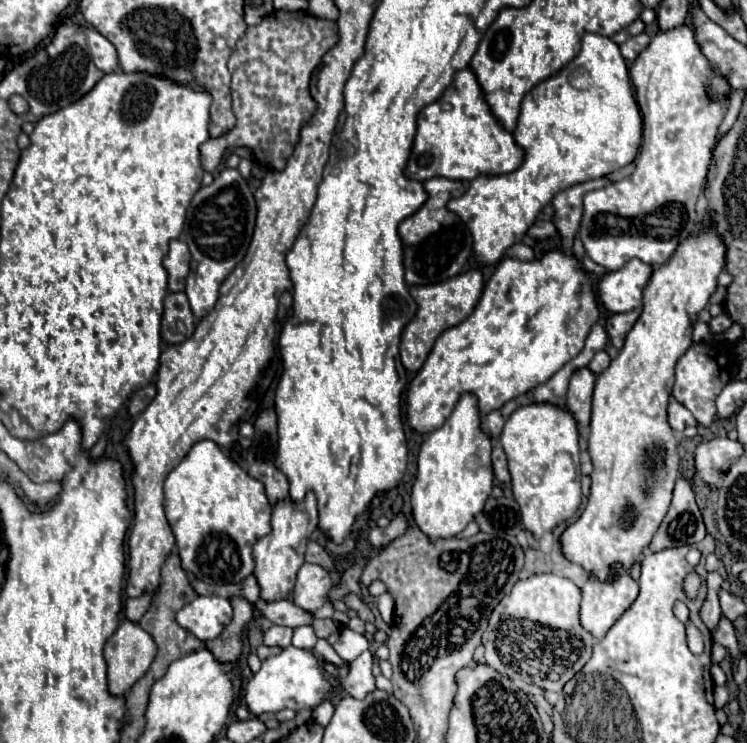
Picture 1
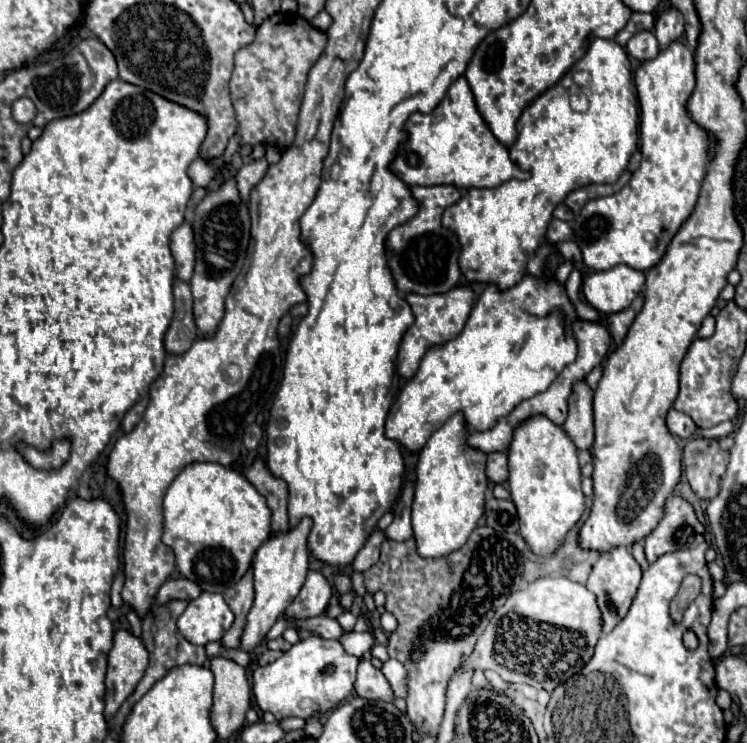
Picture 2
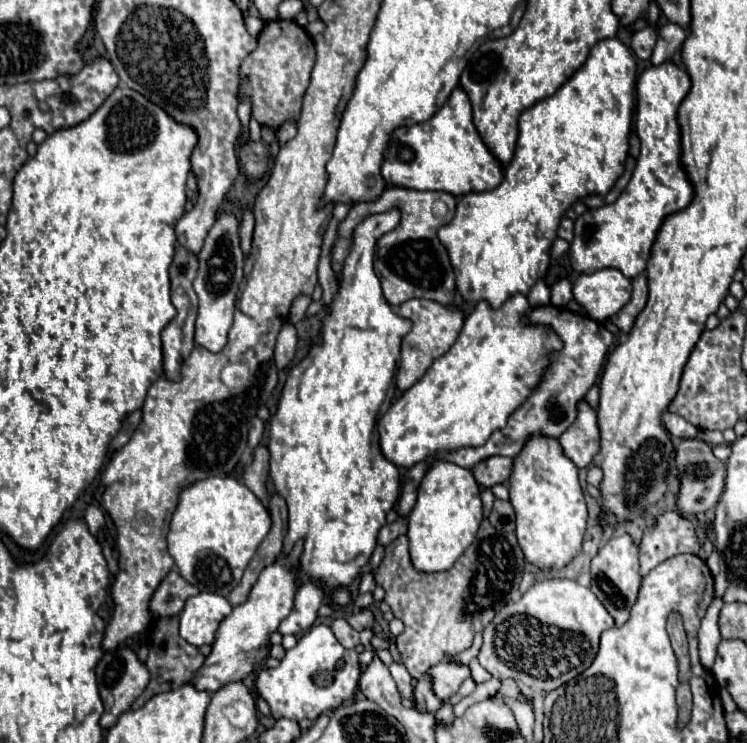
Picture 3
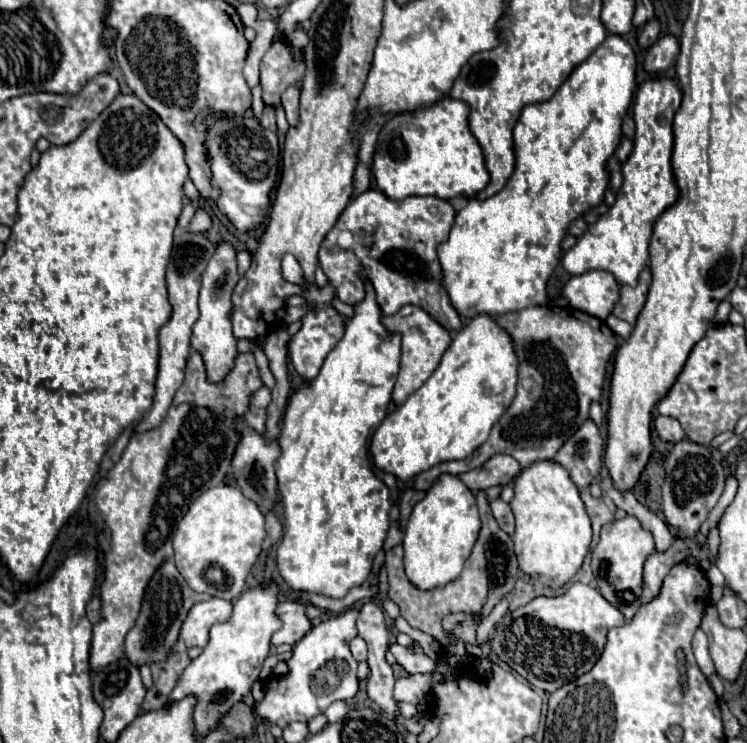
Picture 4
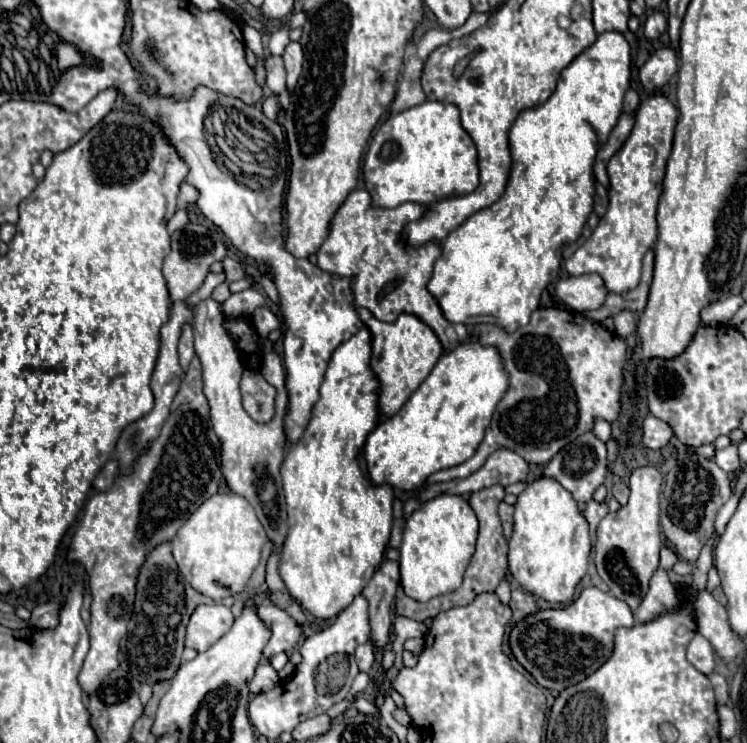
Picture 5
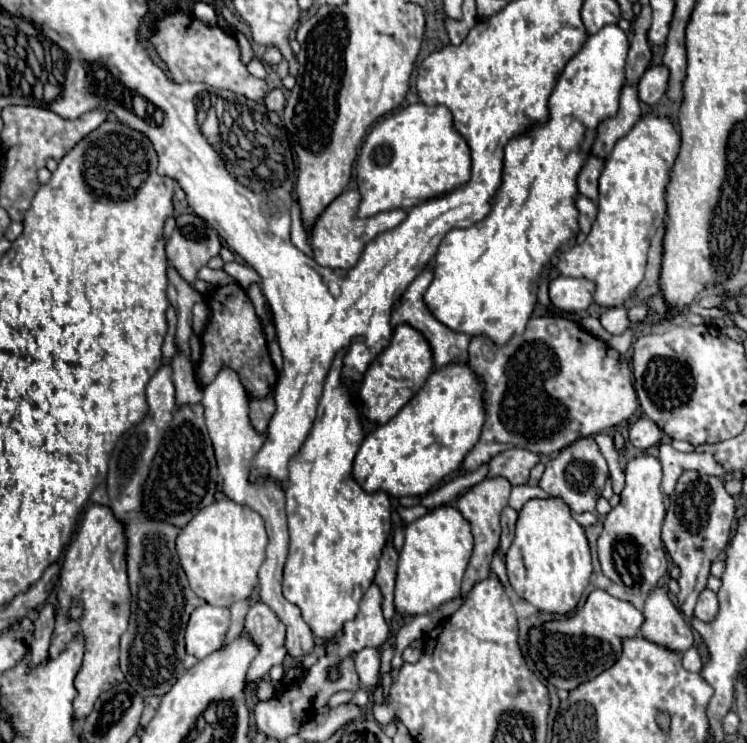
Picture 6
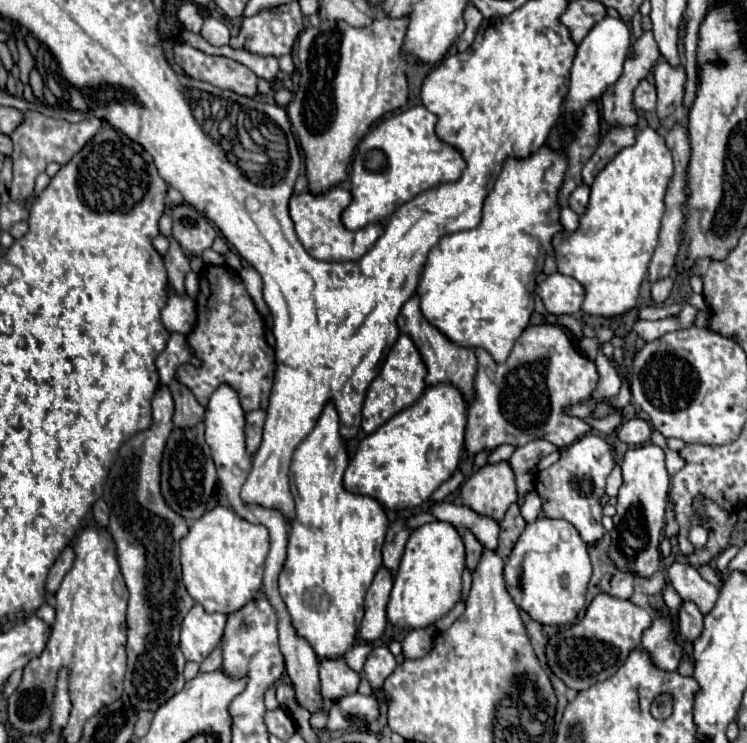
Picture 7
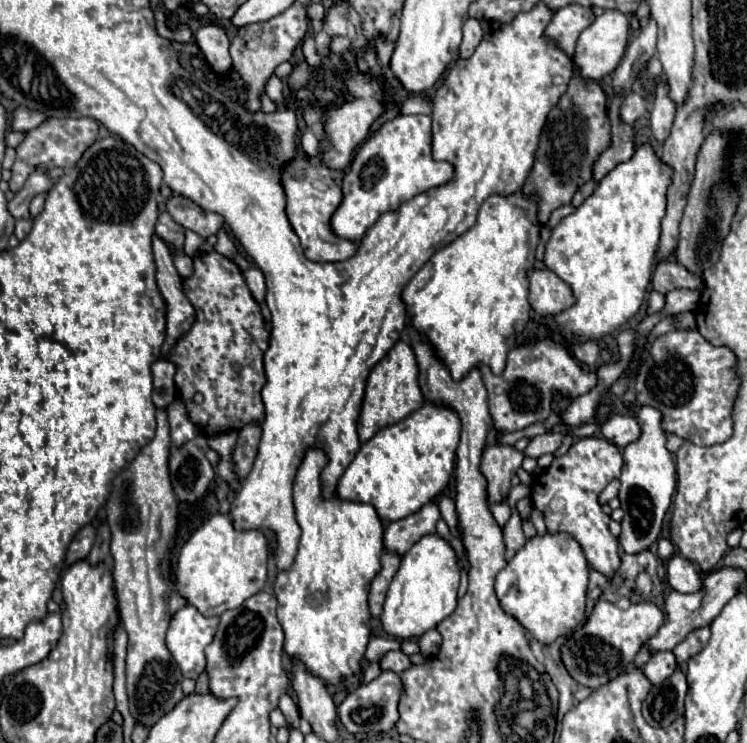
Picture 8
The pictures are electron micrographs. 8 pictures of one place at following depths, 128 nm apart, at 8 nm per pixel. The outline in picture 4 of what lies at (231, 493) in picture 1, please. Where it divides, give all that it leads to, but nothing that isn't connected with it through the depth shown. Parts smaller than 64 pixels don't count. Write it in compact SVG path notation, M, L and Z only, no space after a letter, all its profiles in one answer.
M216 486L194 500L174 532L174 564L190 588L216 598L234 600L242 594L264 542L264 516L236 486Z

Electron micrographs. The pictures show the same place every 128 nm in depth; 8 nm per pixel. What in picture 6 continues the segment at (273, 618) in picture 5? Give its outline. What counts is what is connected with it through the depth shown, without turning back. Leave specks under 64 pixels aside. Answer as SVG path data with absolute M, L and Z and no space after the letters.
M256 600L246 614L244 632L258 646L258 656L252 662L246 678L246 688L254 690L256 682L268 676L274 664L282 664L286 656L284 648L286 628L264 602Z

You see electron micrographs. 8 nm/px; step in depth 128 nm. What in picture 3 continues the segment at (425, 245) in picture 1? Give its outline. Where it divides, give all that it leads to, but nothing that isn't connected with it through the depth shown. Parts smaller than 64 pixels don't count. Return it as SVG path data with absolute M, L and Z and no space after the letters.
M386 188L378 200L354 204L350 208L348 216L338 224L338 238L330 252L332 270L334 270L336 278L340 276L344 258L350 252L354 228L366 216L388 212L392 208L400 210L400 216L402 216L400 224L378 240L376 258L374 258L374 268L380 274L386 302L390 306L400 306L402 302L406 302L410 298L428 298L428 300L440 302L444 306L450 306L454 300L456 282L454 282L454 272L452 272L446 248L440 244L440 240L436 236L436 230L440 226L448 224L448 220L452 220L454 212L456 212L456 198L448 192L420 192L420 190L408 190L408 188Z

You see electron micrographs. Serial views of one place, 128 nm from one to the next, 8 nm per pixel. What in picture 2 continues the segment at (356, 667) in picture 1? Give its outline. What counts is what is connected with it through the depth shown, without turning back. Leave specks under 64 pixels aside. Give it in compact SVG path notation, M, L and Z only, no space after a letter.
M360 658L354 690L358 696L362 696L366 700L384 700L384 702L394 700L392 686L386 680L386 676L382 674L382 670L374 668L372 662L364 658Z

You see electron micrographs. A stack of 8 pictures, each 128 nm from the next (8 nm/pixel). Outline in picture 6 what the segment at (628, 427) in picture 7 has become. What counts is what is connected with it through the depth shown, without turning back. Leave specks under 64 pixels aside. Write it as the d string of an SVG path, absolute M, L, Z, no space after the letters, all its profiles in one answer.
M640 418L630 428L630 442L640 450L656 446L660 442L660 438L662 438L662 432L650 418Z

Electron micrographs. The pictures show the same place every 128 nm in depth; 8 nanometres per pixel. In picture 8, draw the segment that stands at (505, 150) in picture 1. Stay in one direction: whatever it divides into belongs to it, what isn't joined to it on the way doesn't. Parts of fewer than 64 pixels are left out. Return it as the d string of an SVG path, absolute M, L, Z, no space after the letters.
M396 116L388 120L374 136L370 136L356 152L350 170L342 182L342 202L332 214L330 226L338 238L346 238L354 244L362 240L366 230L384 214L394 212L404 200L446 184L454 176L454 168L448 162L432 160L432 136L428 116Z

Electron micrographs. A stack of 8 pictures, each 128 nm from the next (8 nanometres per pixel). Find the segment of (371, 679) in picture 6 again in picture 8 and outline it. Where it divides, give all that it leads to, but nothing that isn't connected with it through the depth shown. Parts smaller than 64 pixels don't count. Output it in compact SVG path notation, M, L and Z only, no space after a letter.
M388 652L382 660L382 670L392 670L392 672L404 672L412 666L410 658L404 652Z

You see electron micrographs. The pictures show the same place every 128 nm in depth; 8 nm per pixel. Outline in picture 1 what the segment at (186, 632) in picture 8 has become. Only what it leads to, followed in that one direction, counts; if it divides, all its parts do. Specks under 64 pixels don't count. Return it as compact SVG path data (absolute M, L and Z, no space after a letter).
M196 596L176 614L176 622L202 642L214 640L230 620L232 606L228 598L220 596Z

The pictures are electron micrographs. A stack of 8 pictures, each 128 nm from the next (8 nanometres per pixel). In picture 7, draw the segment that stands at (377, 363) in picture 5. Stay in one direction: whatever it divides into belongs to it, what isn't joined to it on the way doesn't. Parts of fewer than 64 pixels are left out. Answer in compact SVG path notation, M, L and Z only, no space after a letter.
M400 334L396 344L392 346L380 374L372 380L372 384L366 392L366 402L364 402L364 410L362 410L362 430L366 434L372 434L386 420L390 420L396 412L412 406L426 388L424 378L426 378L426 366L418 354L418 348L406 334Z

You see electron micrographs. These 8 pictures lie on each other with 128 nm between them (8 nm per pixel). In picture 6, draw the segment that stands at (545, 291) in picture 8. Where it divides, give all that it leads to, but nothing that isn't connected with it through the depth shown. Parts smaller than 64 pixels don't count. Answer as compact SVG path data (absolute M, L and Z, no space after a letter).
M558 276L550 282L550 300L562 312L584 312L592 304L594 282L586 278Z

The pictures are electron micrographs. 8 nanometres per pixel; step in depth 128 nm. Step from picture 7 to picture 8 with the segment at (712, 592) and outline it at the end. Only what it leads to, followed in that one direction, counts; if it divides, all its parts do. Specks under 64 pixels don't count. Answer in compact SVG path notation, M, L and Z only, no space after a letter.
M674 554L674 556L668 560L666 574L668 574L668 584L670 584L676 592L690 594L690 592L700 590L700 586L702 586L702 580L700 580L698 572L694 570L692 562L686 560L686 558L682 558L680 554Z

